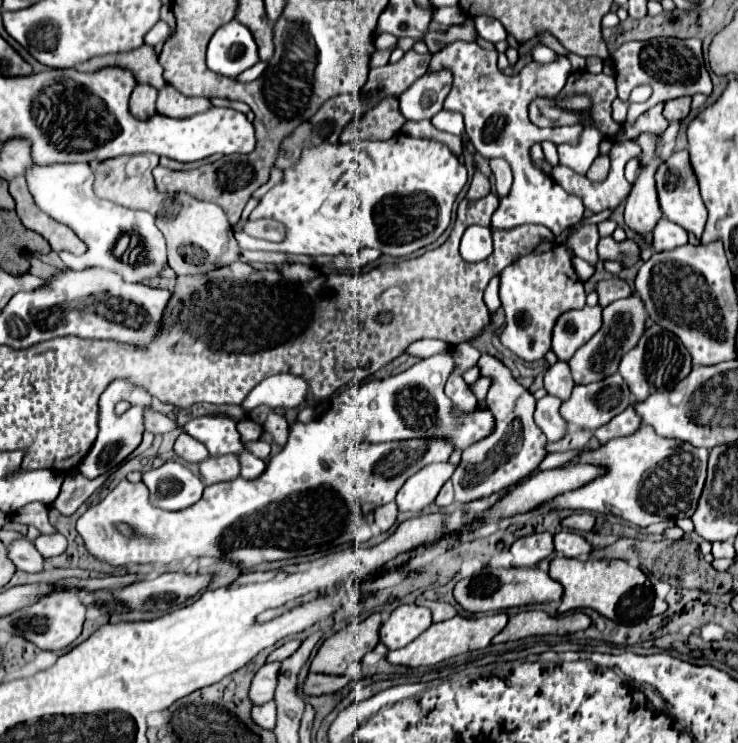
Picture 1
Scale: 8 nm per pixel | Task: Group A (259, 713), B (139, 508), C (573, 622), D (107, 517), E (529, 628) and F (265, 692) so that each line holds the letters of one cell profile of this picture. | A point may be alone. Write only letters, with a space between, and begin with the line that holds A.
A
B D
C E
F

